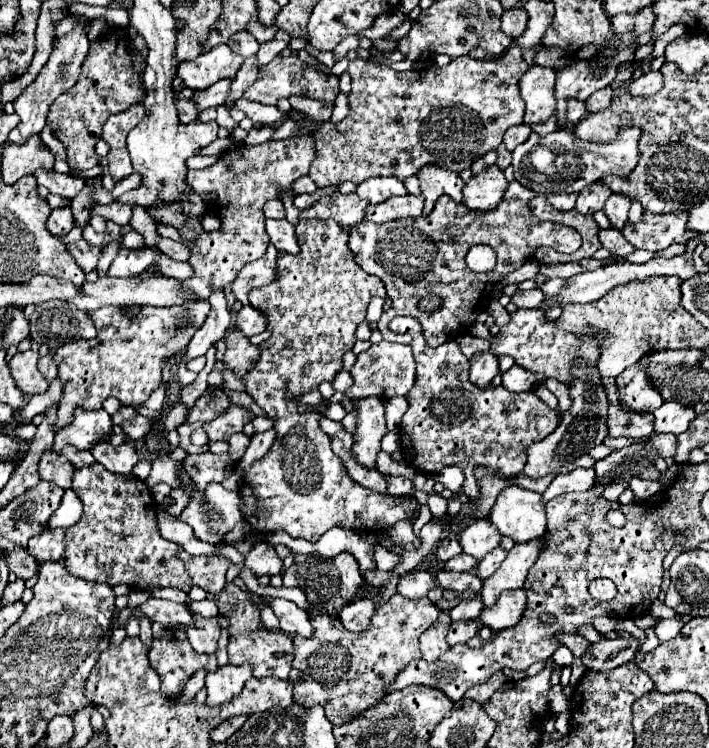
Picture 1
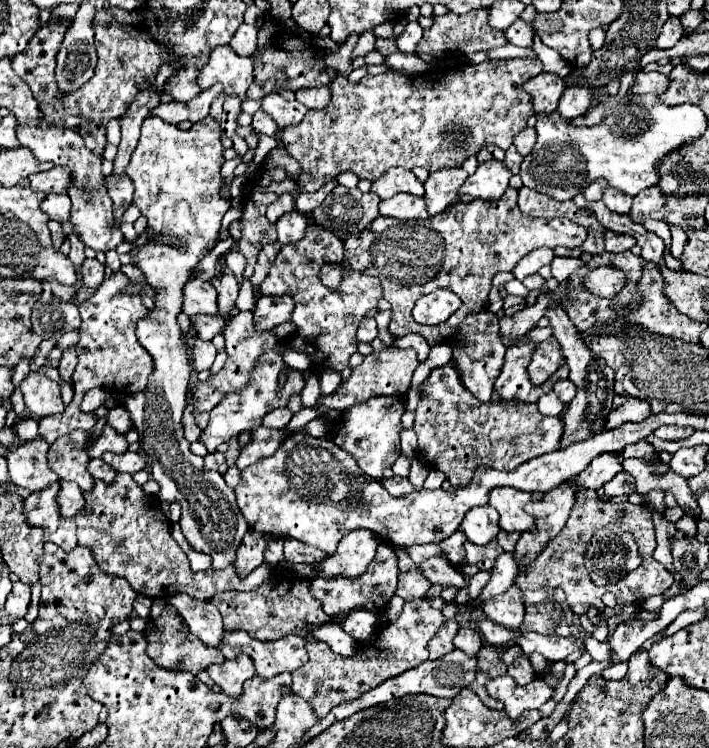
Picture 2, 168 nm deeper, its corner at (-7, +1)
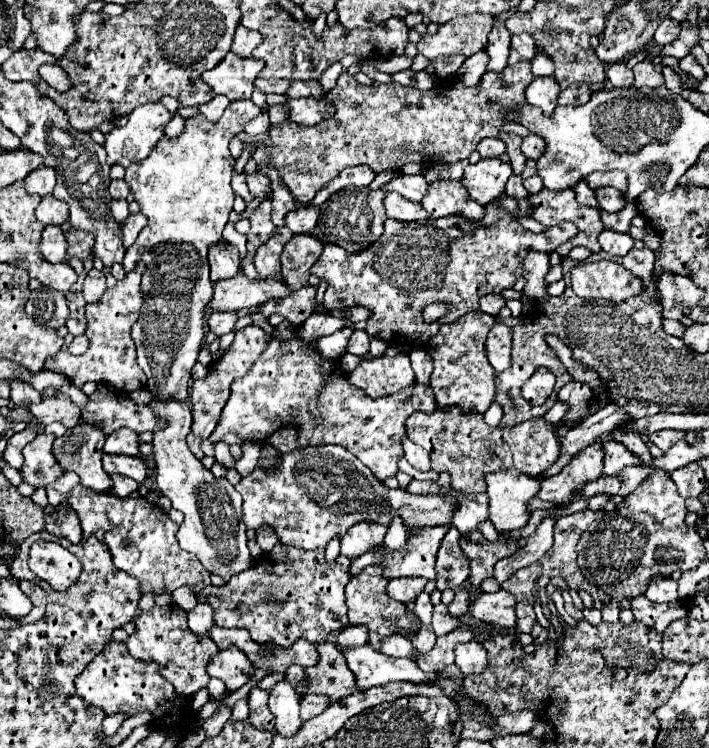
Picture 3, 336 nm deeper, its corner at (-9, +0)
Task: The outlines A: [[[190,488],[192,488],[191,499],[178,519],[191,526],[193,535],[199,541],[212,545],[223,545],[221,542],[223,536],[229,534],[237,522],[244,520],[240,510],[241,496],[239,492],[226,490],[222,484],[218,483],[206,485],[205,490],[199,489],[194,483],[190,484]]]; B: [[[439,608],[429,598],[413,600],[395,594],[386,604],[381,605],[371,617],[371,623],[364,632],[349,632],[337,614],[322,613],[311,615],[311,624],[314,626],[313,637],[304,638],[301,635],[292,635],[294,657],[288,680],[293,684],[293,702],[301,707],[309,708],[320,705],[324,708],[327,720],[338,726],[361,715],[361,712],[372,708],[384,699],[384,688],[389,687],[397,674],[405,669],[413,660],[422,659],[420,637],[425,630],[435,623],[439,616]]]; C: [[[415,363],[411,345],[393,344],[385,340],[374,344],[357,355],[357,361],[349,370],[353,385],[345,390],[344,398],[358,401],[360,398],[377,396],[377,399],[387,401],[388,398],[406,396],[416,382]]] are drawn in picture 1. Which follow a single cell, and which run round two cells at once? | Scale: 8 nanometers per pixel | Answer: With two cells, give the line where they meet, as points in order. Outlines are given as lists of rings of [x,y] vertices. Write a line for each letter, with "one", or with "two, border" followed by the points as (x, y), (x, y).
A: one
B: one
C: one

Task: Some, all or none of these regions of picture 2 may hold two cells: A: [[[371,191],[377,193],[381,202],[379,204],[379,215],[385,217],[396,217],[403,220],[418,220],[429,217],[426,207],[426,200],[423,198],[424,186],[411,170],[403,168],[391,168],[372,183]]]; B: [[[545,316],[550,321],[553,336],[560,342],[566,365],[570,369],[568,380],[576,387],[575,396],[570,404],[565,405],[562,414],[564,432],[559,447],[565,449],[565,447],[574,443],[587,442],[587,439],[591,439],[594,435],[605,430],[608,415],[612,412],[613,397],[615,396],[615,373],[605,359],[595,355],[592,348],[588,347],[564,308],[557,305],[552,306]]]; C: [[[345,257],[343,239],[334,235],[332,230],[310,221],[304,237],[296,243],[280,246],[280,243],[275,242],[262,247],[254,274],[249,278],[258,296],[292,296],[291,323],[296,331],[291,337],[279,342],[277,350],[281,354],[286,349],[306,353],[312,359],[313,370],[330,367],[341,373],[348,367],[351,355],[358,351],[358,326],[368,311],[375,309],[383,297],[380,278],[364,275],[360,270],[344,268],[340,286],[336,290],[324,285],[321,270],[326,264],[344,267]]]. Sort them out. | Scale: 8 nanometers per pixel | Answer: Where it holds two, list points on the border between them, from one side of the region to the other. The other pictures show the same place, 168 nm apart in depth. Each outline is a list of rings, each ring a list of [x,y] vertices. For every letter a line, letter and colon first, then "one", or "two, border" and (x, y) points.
A: two, border (422, 197), (400, 191), (381, 200)
B: one
C: two, border (281, 246), (274, 262), (257, 288)

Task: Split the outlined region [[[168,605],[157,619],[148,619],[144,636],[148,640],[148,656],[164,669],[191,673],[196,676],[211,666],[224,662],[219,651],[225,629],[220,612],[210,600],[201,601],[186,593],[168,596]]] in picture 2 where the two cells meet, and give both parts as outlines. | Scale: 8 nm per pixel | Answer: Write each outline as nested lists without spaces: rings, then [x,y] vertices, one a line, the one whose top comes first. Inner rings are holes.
[[[175,593],[168,596],[167,603],[178,610],[186,621],[192,635],[209,647],[220,648],[225,629],[220,612],[210,600],[201,601],[186,593]]]
[[[167,605],[157,619],[148,619],[144,636],[148,640],[148,656],[153,659],[156,666],[162,666],[164,669],[187,672],[196,676],[211,664],[220,664],[225,660],[219,648],[205,645],[190,633],[186,621],[173,606]]]

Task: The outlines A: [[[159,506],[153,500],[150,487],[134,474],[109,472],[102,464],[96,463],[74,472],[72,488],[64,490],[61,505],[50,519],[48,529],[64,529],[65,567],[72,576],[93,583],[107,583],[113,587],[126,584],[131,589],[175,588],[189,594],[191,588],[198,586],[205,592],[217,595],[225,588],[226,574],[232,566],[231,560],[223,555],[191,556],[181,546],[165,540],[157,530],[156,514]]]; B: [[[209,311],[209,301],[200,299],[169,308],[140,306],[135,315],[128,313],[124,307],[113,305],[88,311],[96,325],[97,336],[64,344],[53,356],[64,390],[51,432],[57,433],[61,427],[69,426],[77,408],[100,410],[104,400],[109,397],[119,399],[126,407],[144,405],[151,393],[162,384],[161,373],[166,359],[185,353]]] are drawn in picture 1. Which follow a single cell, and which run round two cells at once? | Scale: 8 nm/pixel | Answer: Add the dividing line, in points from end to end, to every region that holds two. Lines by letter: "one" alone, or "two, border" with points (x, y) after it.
A: two, border (72, 488), (82, 503), (82, 511), (77, 521), (64, 529)
B: one

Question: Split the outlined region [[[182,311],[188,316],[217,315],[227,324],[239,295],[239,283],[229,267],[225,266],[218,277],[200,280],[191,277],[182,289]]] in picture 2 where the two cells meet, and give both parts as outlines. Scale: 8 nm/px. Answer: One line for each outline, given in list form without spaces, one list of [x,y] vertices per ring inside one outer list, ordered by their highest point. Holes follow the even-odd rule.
[[[227,266],[211,282],[217,292],[217,317],[221,317],[225,324],[227,324],[230,321],[231,311],[234,309],[239,295],[239,283],[236,281],[233,272]]]
[[[191,277],[182,289],[182,311],[188,316],[196,314],[217,315],[217,292],[211,280]]]

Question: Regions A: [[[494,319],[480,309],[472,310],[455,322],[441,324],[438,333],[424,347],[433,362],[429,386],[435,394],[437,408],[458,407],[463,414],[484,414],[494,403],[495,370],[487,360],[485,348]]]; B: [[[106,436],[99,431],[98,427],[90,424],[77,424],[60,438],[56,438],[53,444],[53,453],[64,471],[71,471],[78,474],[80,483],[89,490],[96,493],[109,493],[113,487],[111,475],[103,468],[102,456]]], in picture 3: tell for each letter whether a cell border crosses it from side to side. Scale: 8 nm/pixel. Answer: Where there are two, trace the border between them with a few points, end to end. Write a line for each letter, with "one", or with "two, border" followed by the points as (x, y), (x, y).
A: one
B: one

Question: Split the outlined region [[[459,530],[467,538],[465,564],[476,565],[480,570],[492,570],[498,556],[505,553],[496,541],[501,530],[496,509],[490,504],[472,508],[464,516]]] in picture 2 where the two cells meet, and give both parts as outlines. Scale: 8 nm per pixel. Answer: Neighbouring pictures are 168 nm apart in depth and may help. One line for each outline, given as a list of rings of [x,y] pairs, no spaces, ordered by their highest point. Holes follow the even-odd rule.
[[[490,504],[472,508],[464,516],[459,530],[467,538],[467,542],[487,546],[500,533],[499,514]]]
[[[492,540],[487,546],[476,546],[467,542],[464,548],[465,564],[476,565],[480,570],[492,570],[498,556],[505,553],[496,540]]]

